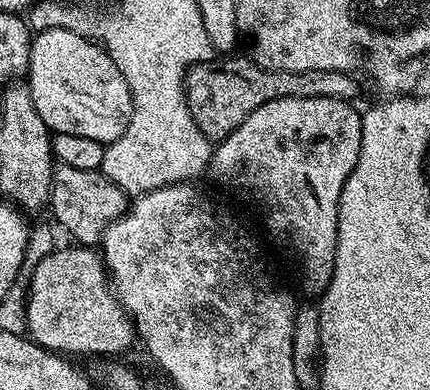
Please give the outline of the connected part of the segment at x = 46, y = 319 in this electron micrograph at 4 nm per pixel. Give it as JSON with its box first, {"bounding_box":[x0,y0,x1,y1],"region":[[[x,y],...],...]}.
{"bounding_box":[25,243,135,355],"region":[[[76,243],[70,244],[70,246],[70,249],[62,249],[62,247],[55,248],[53,252],[47,254],[39,264],[32,266],[30,273],[33,274],[30,275],[29,281],[27,280],[27,296],[25,298],[28,336],[36,341],[37,344],[42,345],[43,348],[51,349],[54,353],[62,355],[73,355],[69,353],[109,353],[105,355],[121,355],[117,353],[123,352],[124,349],[131,348],[133,341],[135,342],[135,326],[133,318],[126,313],[124,305],[118,301],[117,294],[114,293],[111,288],[111,277],[105,268],[102,254],[93,247],[82,247]]]}

